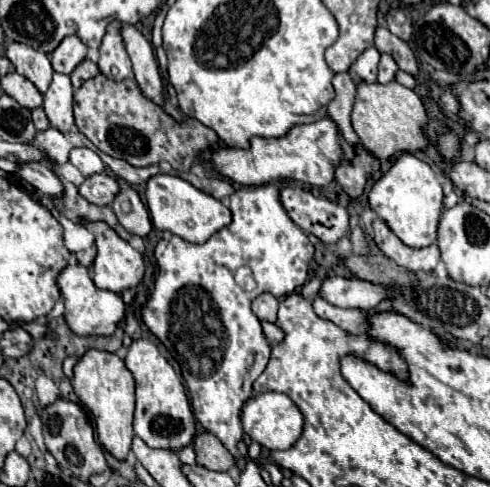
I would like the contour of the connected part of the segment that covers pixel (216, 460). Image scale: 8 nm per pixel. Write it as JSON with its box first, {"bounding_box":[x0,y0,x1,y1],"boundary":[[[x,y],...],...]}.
{"bounding_box":[193,433,235,471],"boundary":[[[201,433],[193,441],[195,453],[197,453],[197,463],[211,469],[211,471],[229,471],[235,465],[235,457],[215,435],[211,433]]]}

